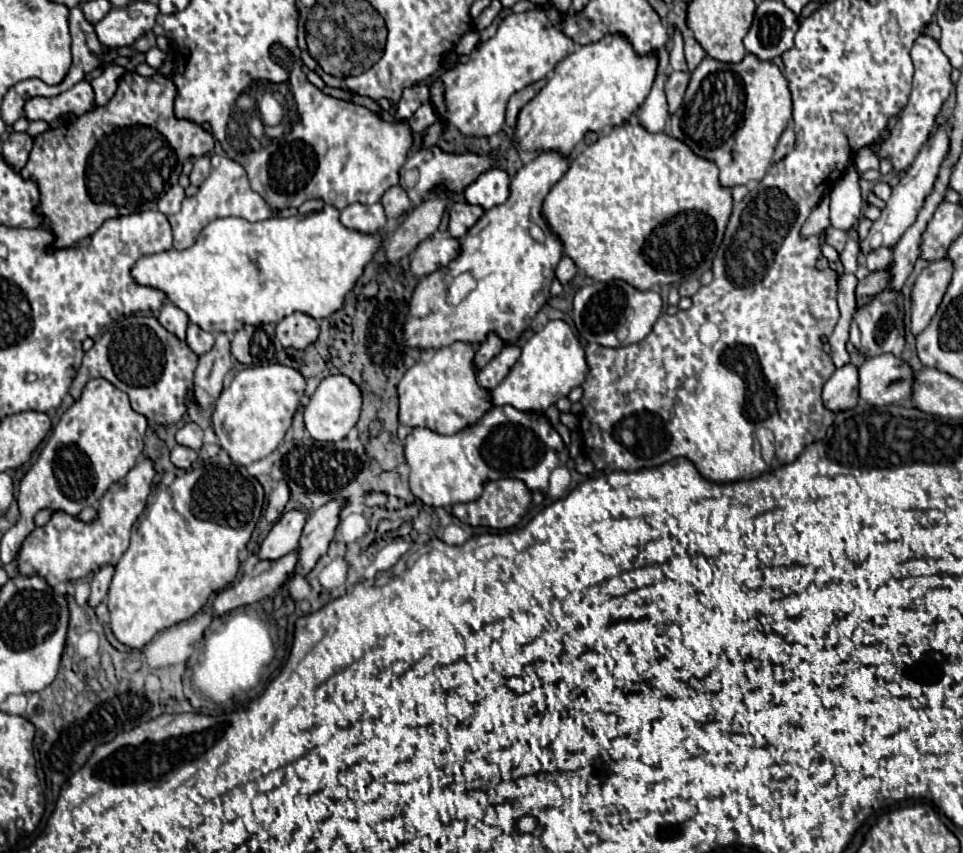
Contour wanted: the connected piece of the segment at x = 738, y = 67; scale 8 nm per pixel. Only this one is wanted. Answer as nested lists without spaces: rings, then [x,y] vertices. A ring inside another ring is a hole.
[[[746,54],[738,64],[718,62],[714,58],[704,58],[700,66],[692,72],[688,92],[684,96],[684,106],[680,106],[672,118],[672,136],[684,142],[696,156],[714,162],[720,170],[720,184],[724,188],[744,186],[752,180],[762,180],[764,172],[772,162],[772,154],[782,130],[792,118],[792,100],[788,90],[788,80],[782,76],[774,62],[764,62],[754,54]]]

